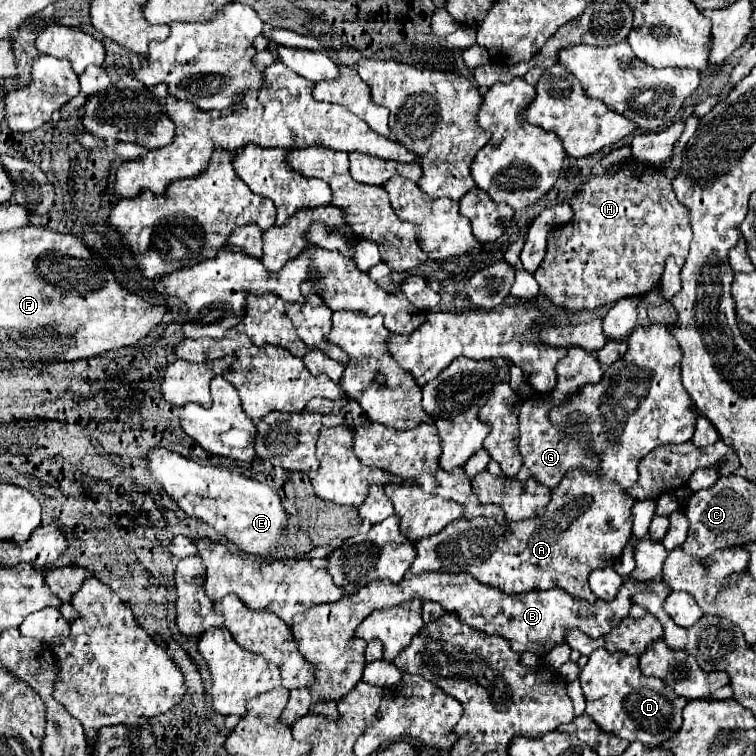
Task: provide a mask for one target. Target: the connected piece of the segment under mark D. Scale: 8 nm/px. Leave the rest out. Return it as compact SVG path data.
M597 649L589 655L589 663L583 667L581 689L587 701L587 715L605 733L613 733L627 741L641 741L647 747L657 747L677 735L683 719L681 711L687 699L673 693L661 679L643 677L639 671L639 659L621 651L609 653Z

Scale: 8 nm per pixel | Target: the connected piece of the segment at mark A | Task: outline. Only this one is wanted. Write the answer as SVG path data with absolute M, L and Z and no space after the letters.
M639 325L639 327L635 327L633 331L631 331L631 335L627 337L627 345L629 345L629 349L627 349L627 353L625 353L625 357L621 359L621 361L617 361L617 363L613 363L611 367L607 367L605 369L605 373L603 373L603 381L599 381L597 385L585 385L575 397L571 397L571 401L567 401L565 405L561 405L561 407L555 407L555 409L551 409L551 421L553 421L553 425L557 427L557 429L565 429L565 427L561 427L561 423L563 423L563 419L569 415L569 413L573 413L573 411L579 411L581 415L583 415L583 419L585 419L585 433L587 433L587 437L591 439L591 445L595 447L595 451L597 451L597 455L599 455L599 459L601 459L601 477L597 477L597 475L587 475L585 471L581 471L581 469L571 469L571 471L567 471L567 475L563 477L563 481L551 491L551 501L549 501L549 507L547 507L547 511L545 511L545 515L543 517L537 517L537 519L533 519L533 521L503 521L503 523L499 523L495 517L475 517L475 519L457 519L457 521L453 521L453 523L449 523L441 533L437 533L437 537L425 537L425 541L417 541L417 559L415 559L415 563L413 563L413 567L411 567L411 573L423 573L423 571L439 571L439 569L443 569L443 563L441 563L441 559L461 559L461 573L469 573L469 575L473 575L479 583L483 583L483 585L489 585L489 587L495 587L495 589L501 589L503 593L509 593L509 595L519 595L519 593L529 593L529 591L547 591L547 589L563 589L563 591L567 591L571 597L575 597L575 599L581 599L581 601L589 601L589 603L593 603L593 601L597 601L597 597L595 597L595 593L589 589L589 581L587 581L587 577L589 577L589 573L591 571L595 571L595 569L605 569L605 567L609 567L609 565L613 565L615 563L615 559L617 557L621 557L621 553L623 553L623 549L625 549L625 545L627 545L627 541L629 541L629 537L631 537L631 525L633 525L633 515L631 515L631 507L633 507L633 503L635 503L635 499L633 497L629 497L629 495L625 495L623 491L625 489L629 489L629 487L633 487L633 483L637 481L637 477L639 477L639 473L637 473L637 465L639 465L639 461L649 453L649 451L653 451L655 447L659 447L659 445L665 445L665 443L685 443L685 441L689 441L691 437L693 437L693 431L695 431L695 423L697 423L697 411L693 411L691 409L691 397L685 393L685 387L683 387L683 383L681 383L681 349L679 349L679 345L677 345L677 341L673 341L673 335L671 335L671 331L669 331L669 327L667 325Z

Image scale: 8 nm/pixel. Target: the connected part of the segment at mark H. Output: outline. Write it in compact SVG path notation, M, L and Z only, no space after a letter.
M671 159L661 165L621 161L605 167L603 173L583 183L583 187L569 201L573 219L549 233L547 255L535 271L541 291L555 307L577 313L583 309L593 311L625 297L643 297L657 289L667 257L675 257L679 267L685 263L685 257L689 255L691 227L689 209L677 201L671 187L677 173L681 173L681 167L675 167Z

